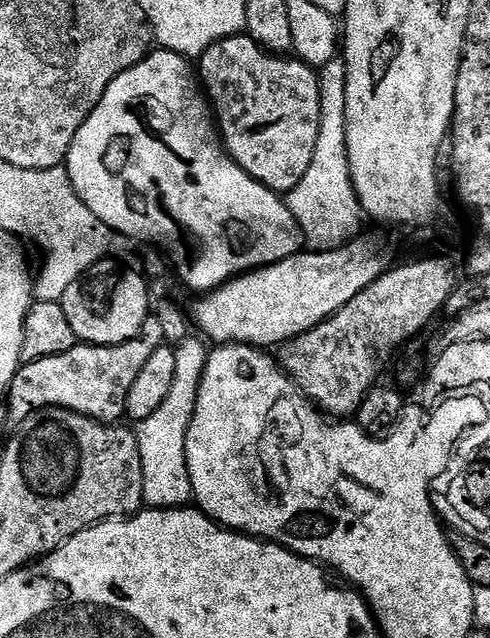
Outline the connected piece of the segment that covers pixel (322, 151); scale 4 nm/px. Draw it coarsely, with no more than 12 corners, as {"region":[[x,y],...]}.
{"region":[[347,64],[319,75],[319,135],[285,201],[315,250],[359,233],[347,163]]}

